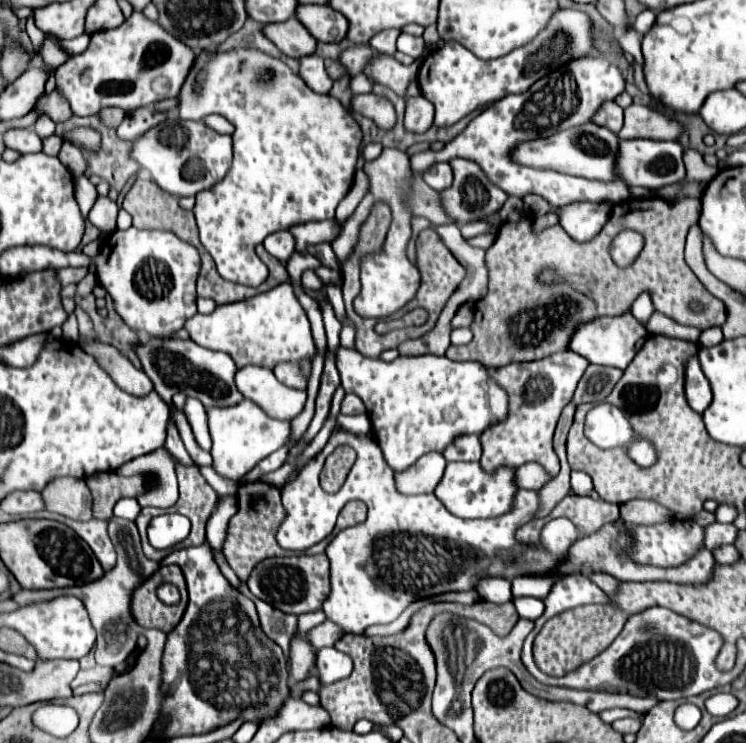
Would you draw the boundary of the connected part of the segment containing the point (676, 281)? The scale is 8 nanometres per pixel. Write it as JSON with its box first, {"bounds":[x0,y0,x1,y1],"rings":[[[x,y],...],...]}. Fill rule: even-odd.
{"bounds":[446,199,726,369],"rings":[[[628,199],[628,201],[622,201],[616,205],[616,213],[610,217],[604,231],[588,243],[576,243],[564,231],[562,225],[552,225],[540,233],[534,233],[534,229],[532,229],[534,219],[528,215],[524,215],[518,223],[502,223],[500,231],[498,231],[500,237],[496,235],[496,241],[486,251],[486,265],[490,269],[490,289],[488,289],[488,295],[484,297],[484,301],[480,301],[474,306],[476,313],[474,313],[472,325],[470,325],[470,329],[474,331],[474,339],[464,347],[448,347],[446,357],[454,359],[454,361],[478,361],[486,367],[496,367],[496,369],[504,367],[508,363],[514,363],[514,361],[538,361],[552,353],[566,351],[568,343],[570,343],[574,331],[580,327],[580,323],[594,321],[596,317],[604,317],[604,315],[616,317],[616,315],[624,315],[626,311],[630,311],[630,305],[642,291],[650,293],[654,309],[658,313],[662,313],[682,325],[690,325],[700,331],[708,329],[708,327],[724,325],[726,309],[724,309],[722,301],[704,289],[704,285],[698,281],[698,277],[690,271],[690,267],[684,261],[686,233],[688,233],[690,225],[698,223],[698,219],[700,219],[700,199],[680,199],[680,201],[670,201],[670,203],[664,199]],[[624,229],[638,231],[644,237],[644,247],[632,265],[618,267],[610,257],[610,243]],[[508,261],[514,261],[514,267],[518,267],[514,281],[508,277]],[[544,271],[554,273],[552,283],[540,281],[540,273],[544,273]],[[516,299],[518,299],[518,309],[512,307],[512,303]],[[690,301],[700,301],[704,305],[704,311],[702,313],[688,311]]]}

